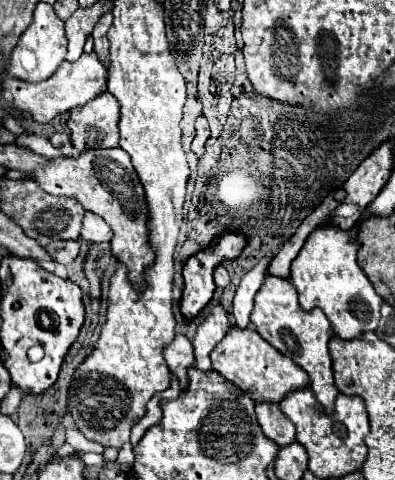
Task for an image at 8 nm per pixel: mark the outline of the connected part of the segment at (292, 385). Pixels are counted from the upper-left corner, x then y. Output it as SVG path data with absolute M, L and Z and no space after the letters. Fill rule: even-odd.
M233 327L225 335L221 343L211 351L213 369L223 375L227 381L231 381L237 389L251 395L255 403L279 403L281 397L285 397L289 391L305 389L309 387L309 377L297 363L291 363L285 355L277 353L257 331L253 329L239 329Z

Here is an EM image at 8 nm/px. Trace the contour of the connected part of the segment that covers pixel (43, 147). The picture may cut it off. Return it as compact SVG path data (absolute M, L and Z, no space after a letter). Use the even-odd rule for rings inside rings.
M19 135L17 139L15 139L15 143L17 143L17 147L25 147L25 149L31 149L31 151L35 151L37 155L41 155L41 157L63 157L63 153L59 151L59 149L55 149L51 143L49 143L49 139L45 139L45 137L37 137L37 135Z

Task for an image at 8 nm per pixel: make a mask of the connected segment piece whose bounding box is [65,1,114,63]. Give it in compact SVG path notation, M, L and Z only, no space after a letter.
M97 1L95 5L91 7L79 7L71 17L69 21L65 21L65 37L69 41L67 45L67 55L65 55L65 61L77 61L83 53L83 45L87 41L87 37L91 35L93 27L97 25L97 21L101 19L101 15L112 11L114 9L114 3L112 1L103 2Z

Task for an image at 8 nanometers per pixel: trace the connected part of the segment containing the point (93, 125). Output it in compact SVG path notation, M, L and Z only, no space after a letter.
M103 91L97 99L83 107L75 107L67 127L71 129L71 143L77 151L107 149L119 145L119 103Z

